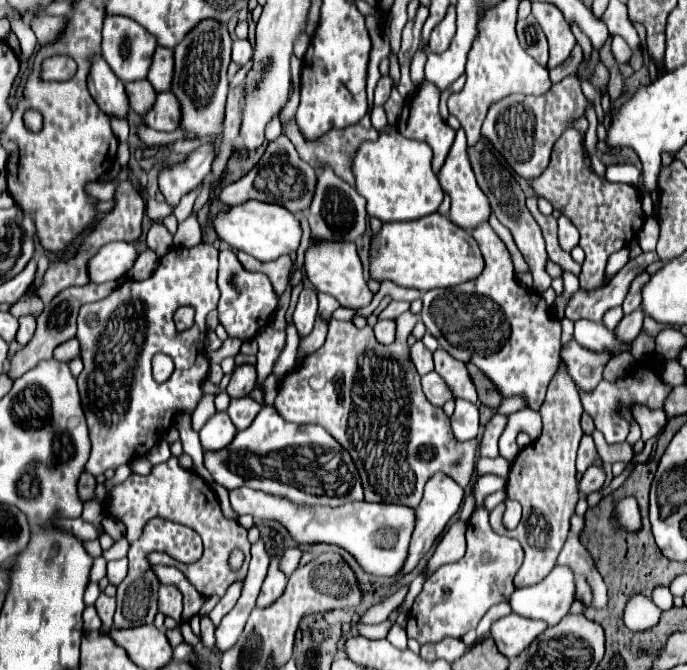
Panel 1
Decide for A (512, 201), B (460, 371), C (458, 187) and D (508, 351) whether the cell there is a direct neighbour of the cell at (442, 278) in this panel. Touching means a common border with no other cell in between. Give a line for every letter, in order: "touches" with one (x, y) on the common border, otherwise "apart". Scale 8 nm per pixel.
A: apart
B: apart
C: touches (458, 225)
D: touches (471, 279)

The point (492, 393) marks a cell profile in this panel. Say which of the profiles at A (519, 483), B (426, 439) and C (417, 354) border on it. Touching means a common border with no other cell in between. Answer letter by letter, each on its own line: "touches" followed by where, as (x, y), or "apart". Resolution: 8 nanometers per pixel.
A: apart
B: apart
C: apart

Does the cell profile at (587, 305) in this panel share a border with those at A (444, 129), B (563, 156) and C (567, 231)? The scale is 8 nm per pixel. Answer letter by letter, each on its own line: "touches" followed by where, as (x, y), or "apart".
A: apart
B: touches (591, 290)
C: apart

